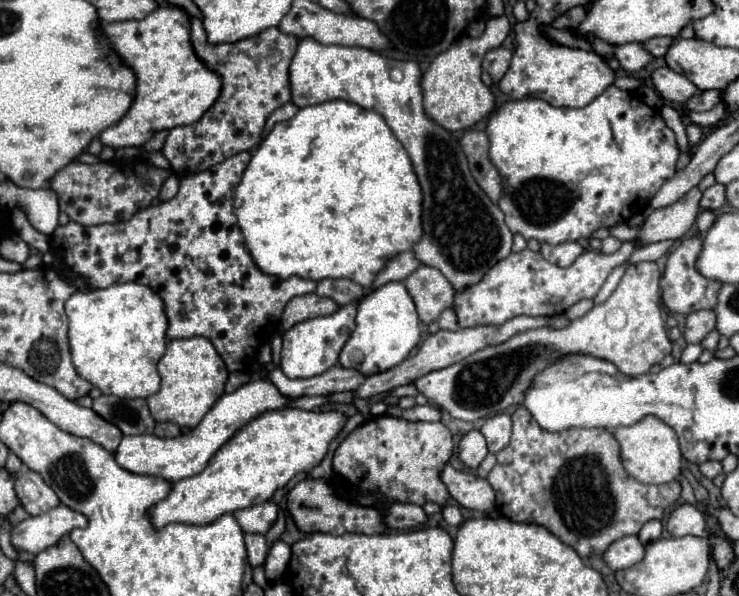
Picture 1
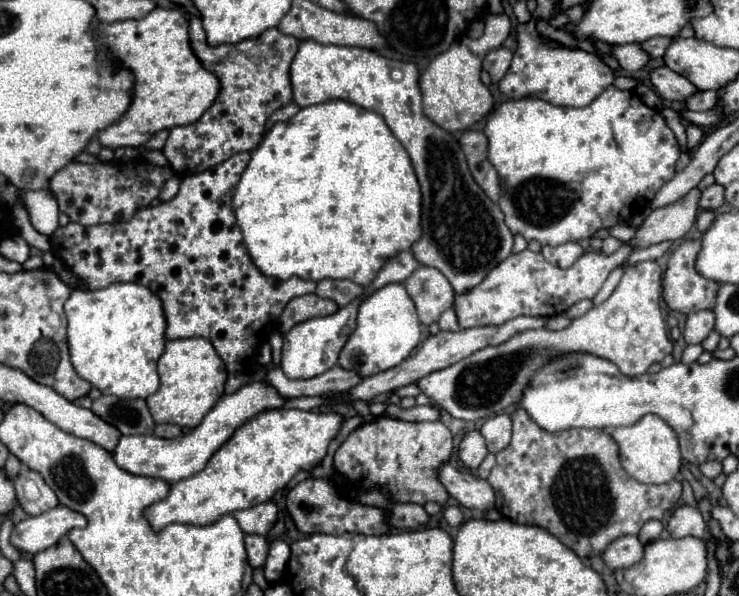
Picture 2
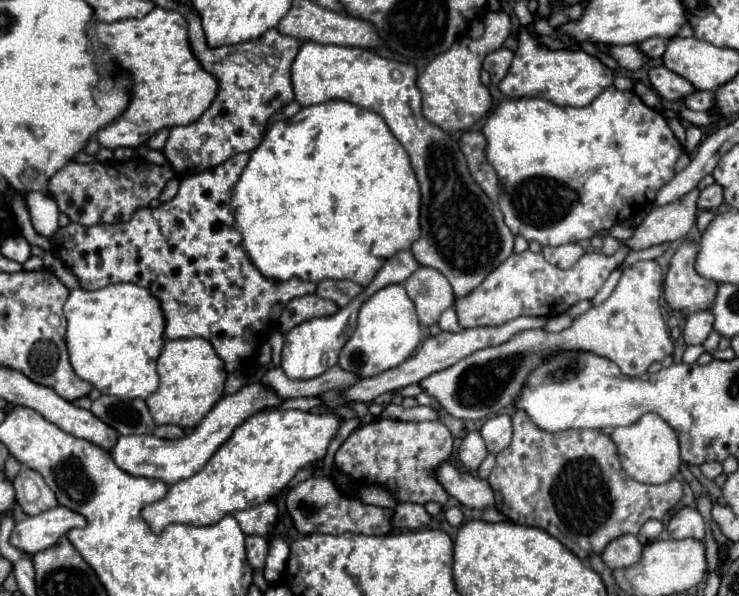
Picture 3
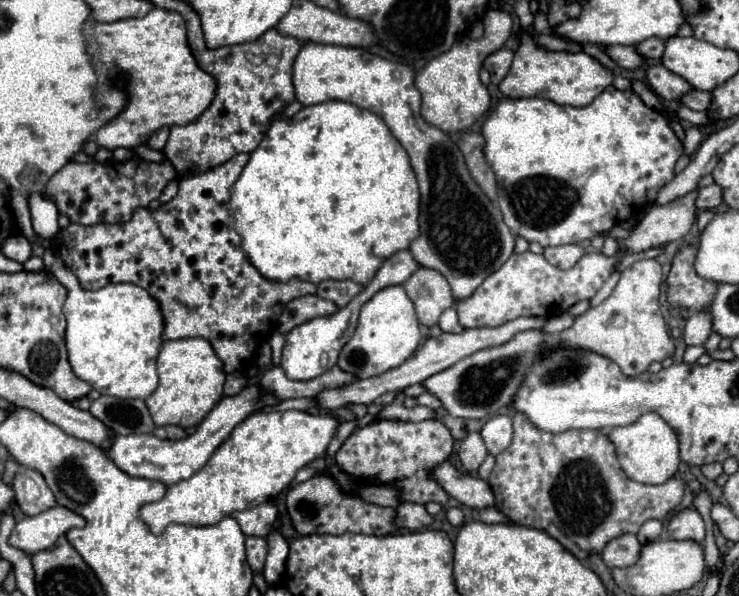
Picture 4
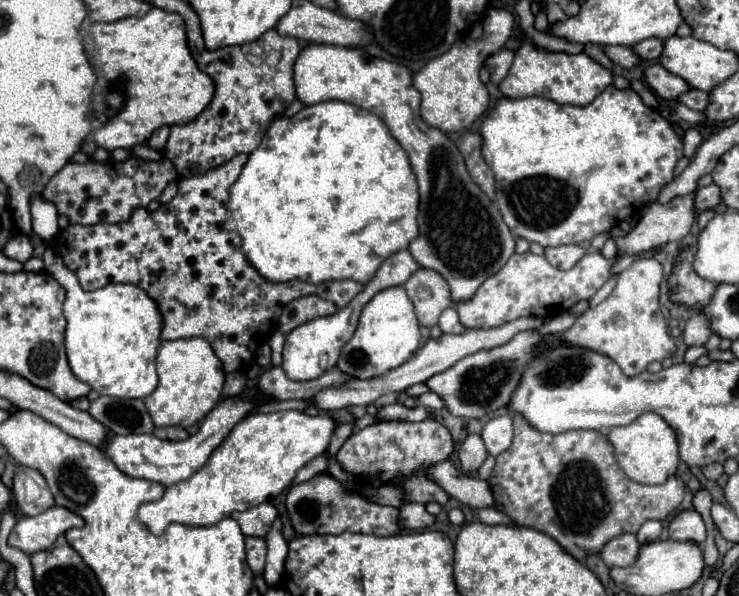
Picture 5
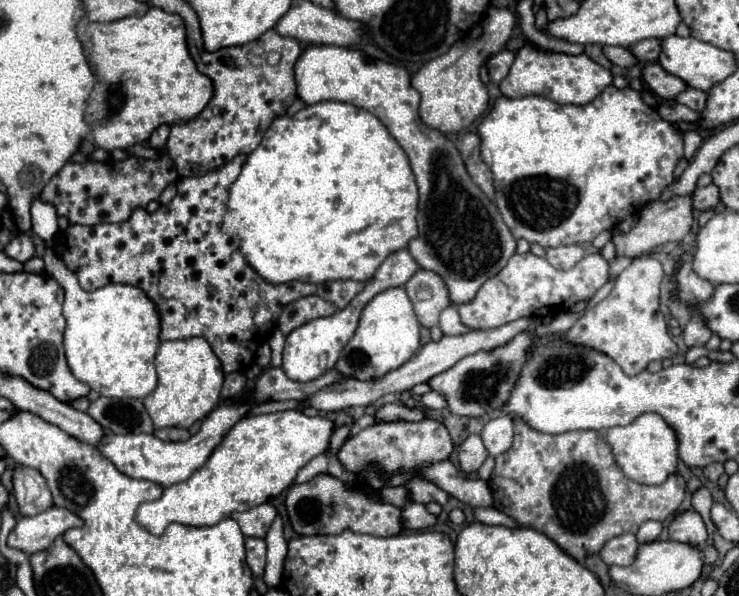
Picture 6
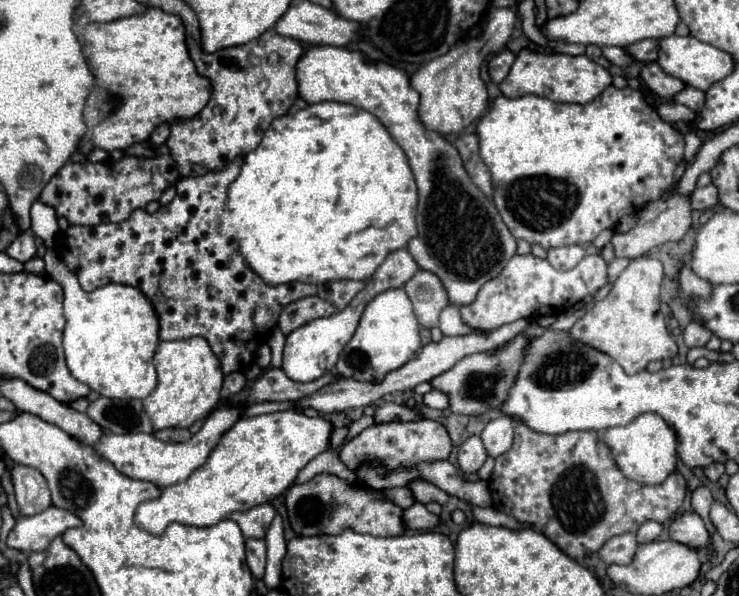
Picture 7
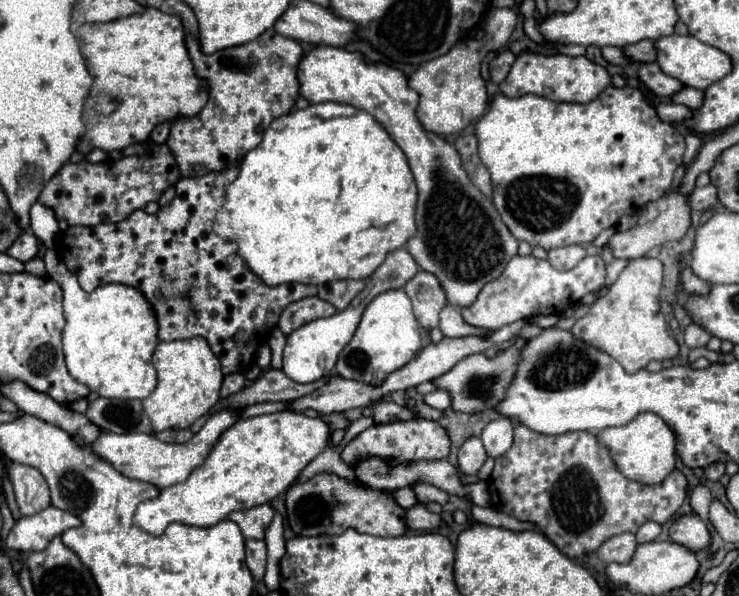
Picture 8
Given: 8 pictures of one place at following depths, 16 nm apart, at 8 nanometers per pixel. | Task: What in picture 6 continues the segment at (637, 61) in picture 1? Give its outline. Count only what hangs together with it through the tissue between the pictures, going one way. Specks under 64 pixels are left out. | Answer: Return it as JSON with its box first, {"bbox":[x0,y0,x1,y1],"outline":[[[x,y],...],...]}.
{"bbox":[602,46,636,68],"outline":[[[604,46],[602,52],[604,52],[604,56],[606,56],[612,64],[616,64],[616,66],[622,66],[622,68],[624,68],[624,66],[636,64],[636,58],[630,54],[628,48],[622,48],[622,46]]]}

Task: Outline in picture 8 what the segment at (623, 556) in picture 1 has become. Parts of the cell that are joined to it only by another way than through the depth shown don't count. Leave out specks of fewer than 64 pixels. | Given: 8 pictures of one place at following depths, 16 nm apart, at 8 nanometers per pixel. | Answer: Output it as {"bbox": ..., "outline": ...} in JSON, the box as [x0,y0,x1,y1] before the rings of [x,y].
{"bbox":[598,532,638,564],"outline":[[[626,532],[626,534],[618,534],[618,536],[612,536],[608,538],[598,550],[598,558],[604,562],[604,564],[610,564],[610,562],[618,562],[618,564],[626,564],[634,550],[636,550],[638,542],[636,542],[636,536]]]}

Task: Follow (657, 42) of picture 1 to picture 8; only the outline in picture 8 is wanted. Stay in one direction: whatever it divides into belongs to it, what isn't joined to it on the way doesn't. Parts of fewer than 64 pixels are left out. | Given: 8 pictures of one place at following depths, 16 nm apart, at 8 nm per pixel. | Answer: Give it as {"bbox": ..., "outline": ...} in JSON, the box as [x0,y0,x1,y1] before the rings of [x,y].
{"bbox":[622,40,656,62],"outline":[[[640,40],[636,44],[624,46],[622,48],[624,56],[630,58],[632,62],[654,62],[656,60],[656,48],[654,48],[654,40]]]}

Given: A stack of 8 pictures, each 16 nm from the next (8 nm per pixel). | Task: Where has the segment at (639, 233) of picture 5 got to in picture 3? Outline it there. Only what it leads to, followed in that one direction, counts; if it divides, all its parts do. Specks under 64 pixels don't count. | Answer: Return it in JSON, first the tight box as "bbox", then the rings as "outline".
{"bbox":[620,190,698,252],"outline":[[[692,190],[688,196],[682,196],[676,202],[652,206],[644,220],[636,226],[634,234],[628,240],[620,240],[620,244],[630,252],[636,252],[656,244],[682,240],[696,222],[696,196],[698,190]]]}

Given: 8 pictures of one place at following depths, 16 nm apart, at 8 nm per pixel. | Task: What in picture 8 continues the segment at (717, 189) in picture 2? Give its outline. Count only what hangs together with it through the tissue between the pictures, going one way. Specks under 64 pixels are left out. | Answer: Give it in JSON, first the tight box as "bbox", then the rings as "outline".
{"bbox":[688,184,718,212],"outline":[[[712,184],[704,186],[704,188],[694,188],[690,194],[688,194],[688,204],[692,210],[698,210],[698,212],[704,212],[708,208],[712,208],[718,200],[718,194],[716,194],[716,188]]]}

